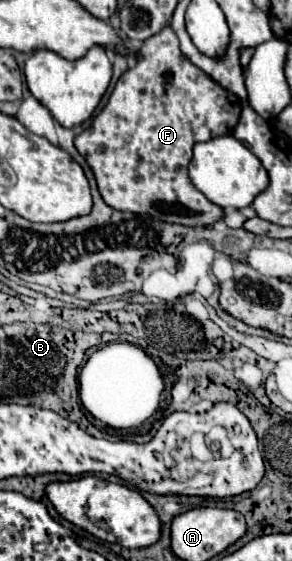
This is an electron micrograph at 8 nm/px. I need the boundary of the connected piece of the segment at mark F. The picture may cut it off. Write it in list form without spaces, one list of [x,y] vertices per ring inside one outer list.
[[[167,25],[157,37],[149,37],[137,53],[137,63],[117,81],[107,105],[93,119],[91,127],[75,137],[75,147],[91,165],[99,191],[107,205],[117,211],[145,213],[169,223],[189,227],[207,227],[223,217],[223,209],[211,203],[189,179],[187,165],[193,157],[193,145],[213,137],[231,135],[241,115],[237,95],[217,85],[209,75],[197,69],[179,49],[177,35]]]

